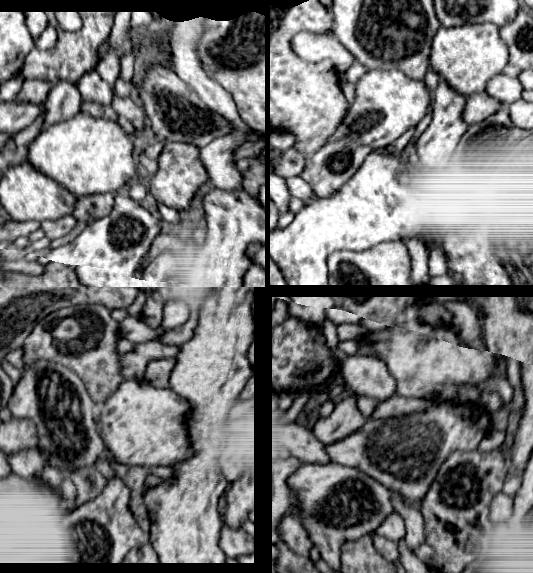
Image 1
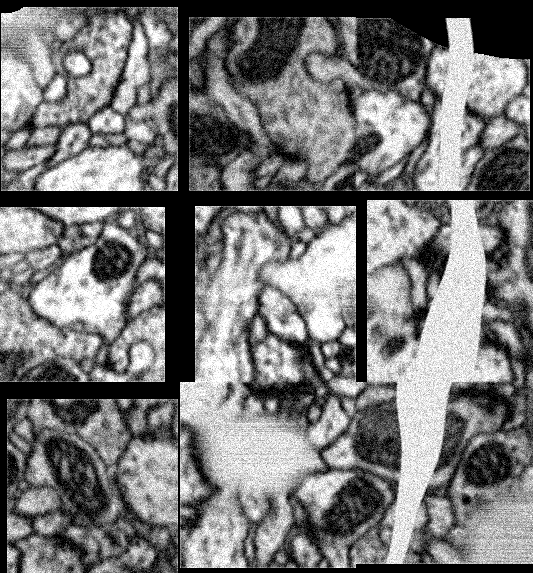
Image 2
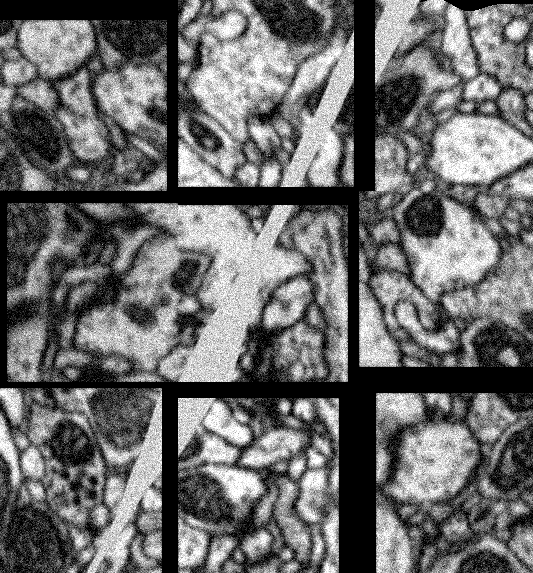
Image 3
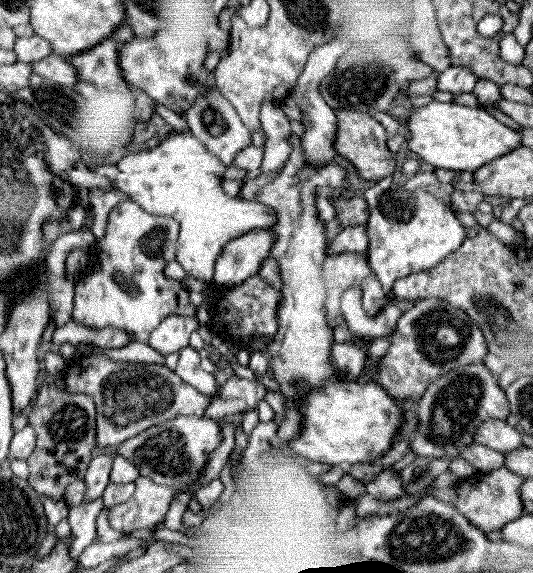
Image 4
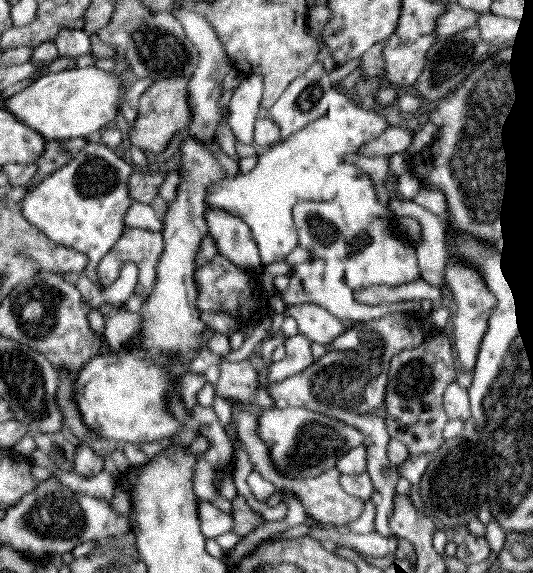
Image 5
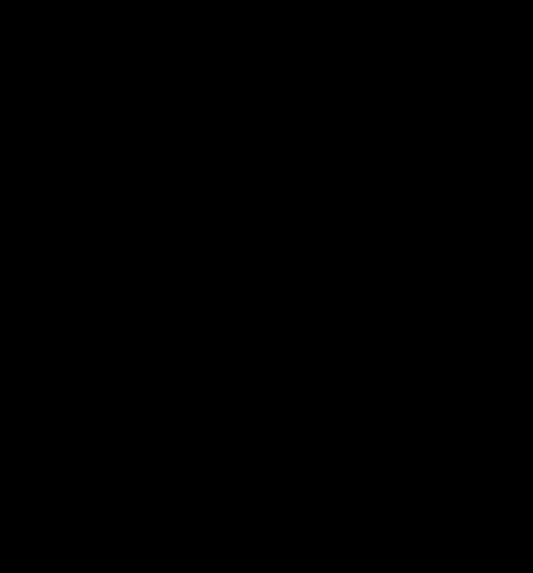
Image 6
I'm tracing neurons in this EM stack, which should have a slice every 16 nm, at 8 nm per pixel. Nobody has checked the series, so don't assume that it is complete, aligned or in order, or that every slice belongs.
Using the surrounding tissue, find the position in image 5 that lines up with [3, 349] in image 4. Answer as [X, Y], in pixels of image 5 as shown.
[490, 306]

